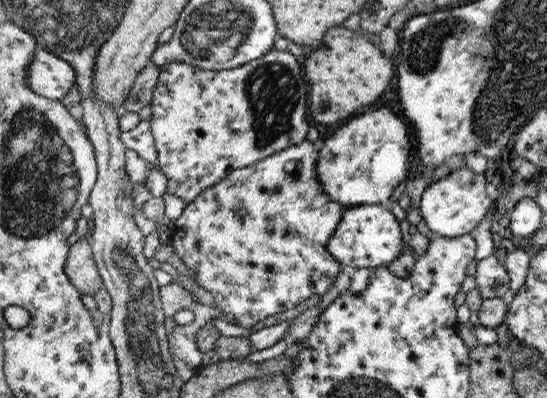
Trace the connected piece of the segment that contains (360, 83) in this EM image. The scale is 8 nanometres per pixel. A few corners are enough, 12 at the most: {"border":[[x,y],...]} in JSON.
{"border":[[333,27],[305,61],[311,117],[331,125],[377,101],[393,61]]}

